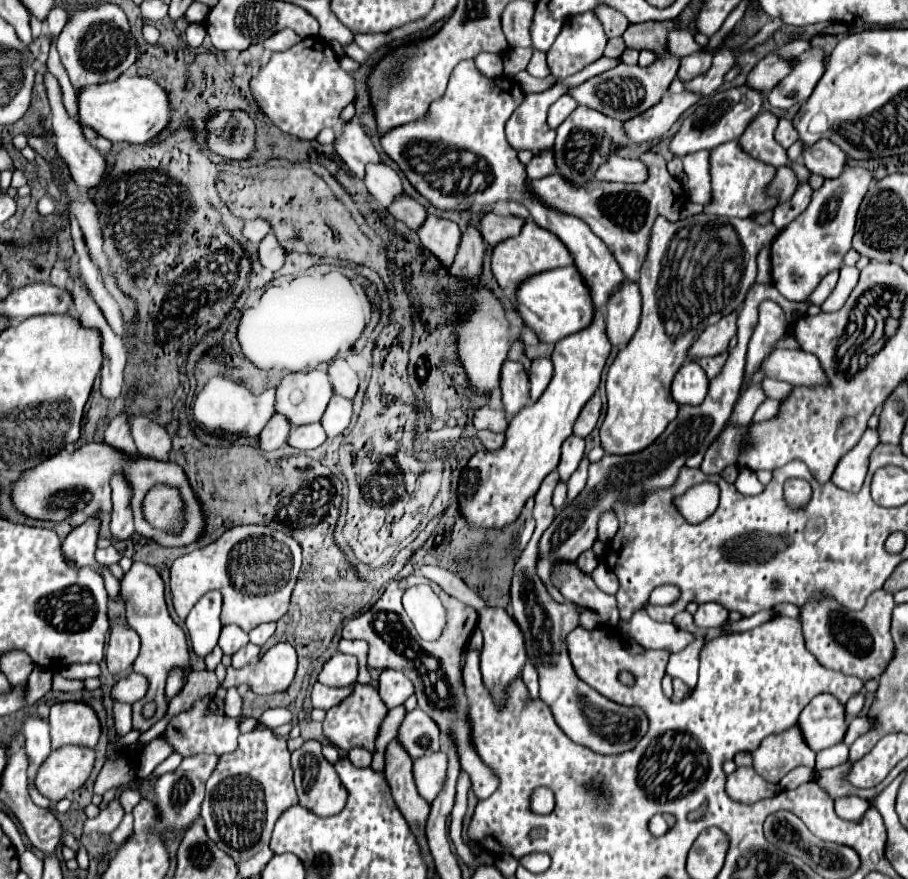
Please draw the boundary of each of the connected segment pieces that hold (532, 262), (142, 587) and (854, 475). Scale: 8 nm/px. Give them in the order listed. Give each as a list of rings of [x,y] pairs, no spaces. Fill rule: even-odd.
[[[531,219],[525,221],[525,225],[517,237],[501,241],[499,245],[493,247],[493,253],[491,253],[493,275],[507,297],[513,297],[515,289],[519,287],[519,283],[523,279],[549,271],[549,269],[567,267],[567,265],[571,265],[571,253],[567,253],[567,249],[563,249],[563,243],[559,241],[559,237],[555,237],[553,233],[547,233],[547,229],[539,229],[539,225],[535,225],[535,221],[531,221]]]
[[[133,563],[133,567],[127,571],[127,575],[121,581],[121,593],[123,593],[123,599],[127,601],[127,621],[141,637],[141,653],[139,653],[137,661],[133,663],[133,671],[145,675],[149,681],[147,695],[141,701],[133,703],[133,729],[141,731],[141,733],[151,729],[167,713],[167,701],[165,701],[167,671],[183,669],[185,677],[193,671],[191,661],[189,661],[187,637],[185,637],[183,629],[169,617],[163,589],[165,589],[165,585],[163,585],[161,575],[147,563]],[[149,701],[157,703],[157,713],[155,713],[155,717],[145,719],[141,715],[141,709]]]
[[[865,429],[859,443],[841,457],[835,473],[833,483],[849,493],[857,493],[863,487],[867,467],[869,467],[869,455],[879,445],[879,433],[877,429]]]

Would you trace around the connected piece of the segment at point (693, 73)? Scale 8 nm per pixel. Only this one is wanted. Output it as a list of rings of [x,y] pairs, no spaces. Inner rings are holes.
[[[705,51],[683,57],[677,77],[679,77],[683,83],[691,81],[693,77],[697,77],[697,75],[701,75],[701,73],[705,73],[705,71],[709,69],[711,59],[713,59],[713,53],[705,53]]]

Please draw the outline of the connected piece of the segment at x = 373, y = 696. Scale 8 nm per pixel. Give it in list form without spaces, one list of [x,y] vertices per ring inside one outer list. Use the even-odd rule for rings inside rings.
[[[359,683],[359,689],[355,689],[355,693],[351,697],[347,697],[347,701],[343,701],[343,705],[337,705],[335,709],[327,711],[327,717],[323,721],[323,733],[325,733],[327,741],[339,749],[351,751],[355,747],[361,747],[361,749],[375,753],[375,739],[379,735],[383,719],[387,717],[387,711],[389,709],[381,701],[379,693],[371,685]]]

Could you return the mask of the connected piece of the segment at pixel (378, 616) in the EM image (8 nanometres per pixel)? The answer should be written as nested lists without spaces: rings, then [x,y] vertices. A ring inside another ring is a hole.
[[[409,575],[401,581],[389,583],[383,597],[367,613],[353,617],[351,621],[345,621],[343,637],[369,641],[369,645],[371,645],[369,661],[367,661],[369,667],[377,667],[377,669],[391,667],[391,669],[399,669],[399,671],[407,673],[407,677],[411,677],[411,681],[415,685],[415,695],[419,699],[419,707],[437,721],[443,735],[455,733],[455,741],[459,741],[461,769],[471,775],[471,781],[473,781],[471,789],[473,789],[475,797],[487,799],[497,789],[497,777],[493,775],[491,769],[487,769],[483,763],[479,763],[479,757],[475,757],[475,749],[471,749],[471,743],[467,741],[467,719],[463,719],[463,709],[467,709],[467,695],[463,693],[463,683],[461,683],[461,673],[459,673],[459,653],[467,645],[469,635],[473,633],[475,625],[477,625],[477,611],[473,607],[447,595],[437,583],[433,583],[425,577]],[[421,581],[431,585],[431,589],[439,595],[439,599],[445,607],[445,613],[447,613],[445,629],[437,641],[423,641],[417,635],[411,619],[407,617],[403,605],[401,605],[401,597],[403,597],[405,589],[415,583],[421,583]]]

